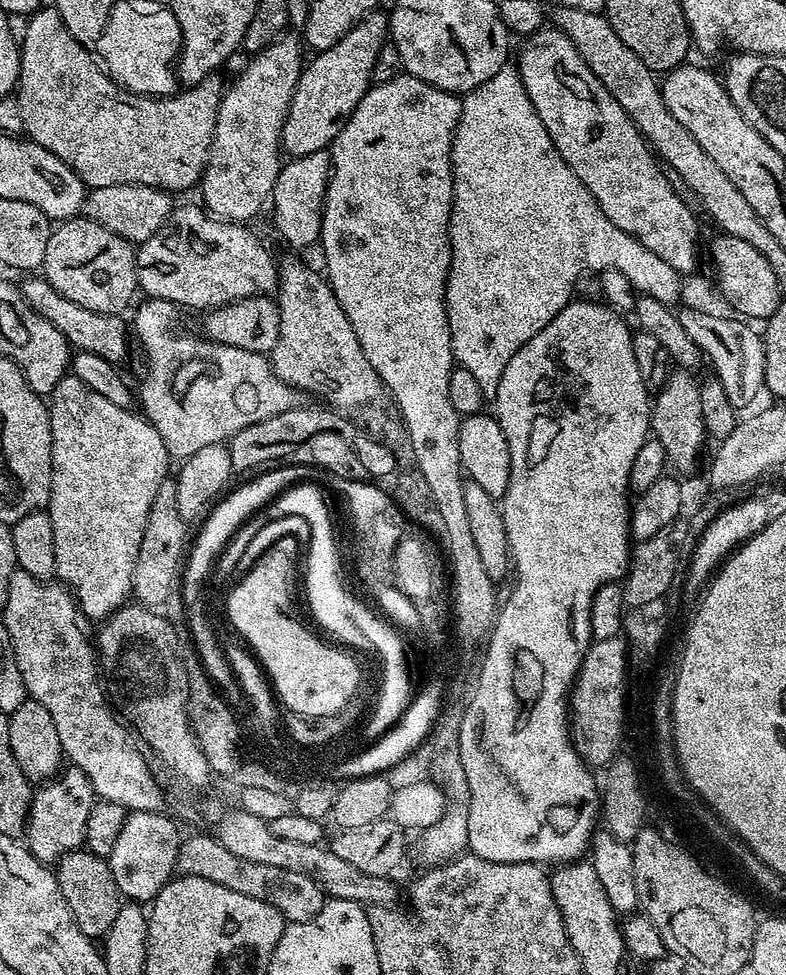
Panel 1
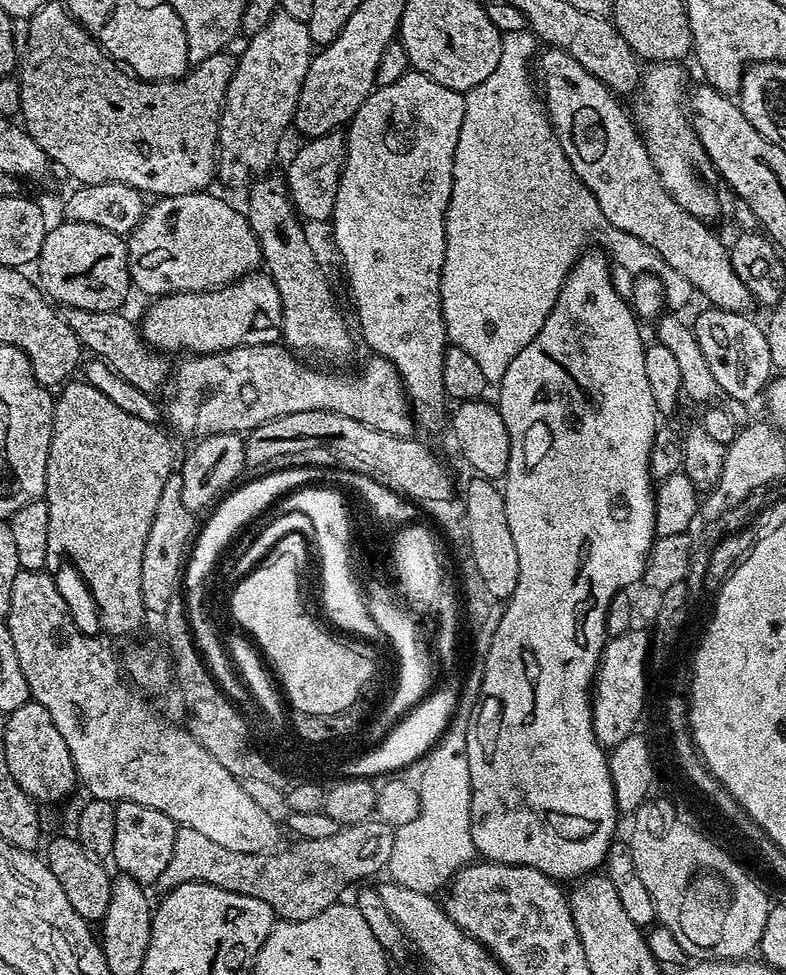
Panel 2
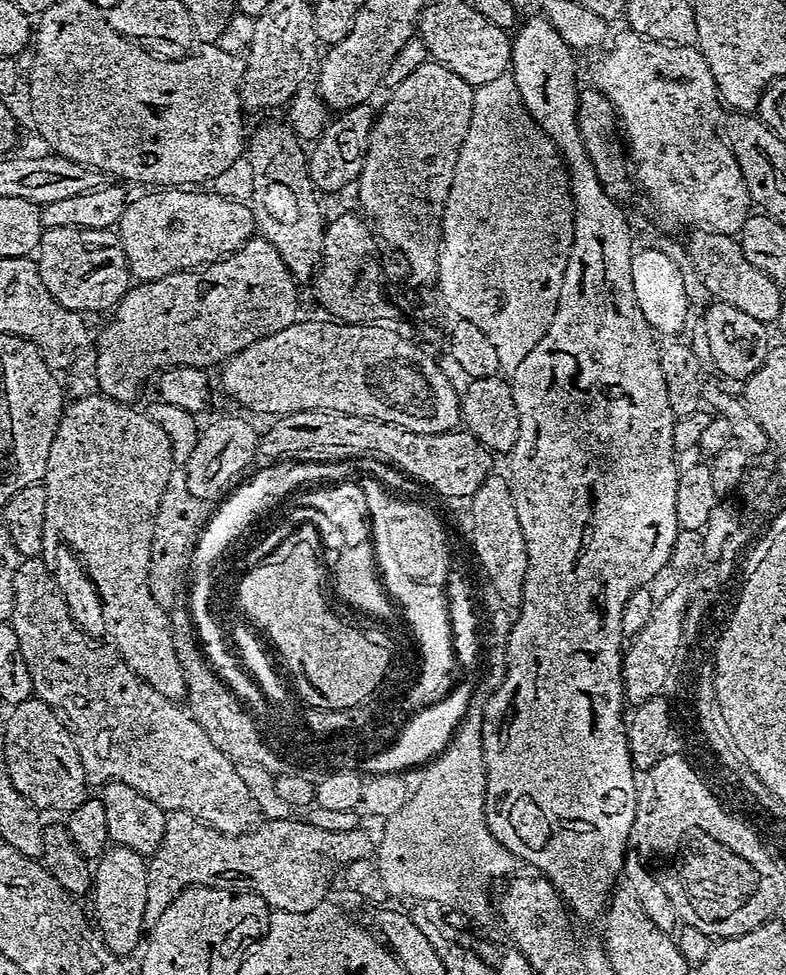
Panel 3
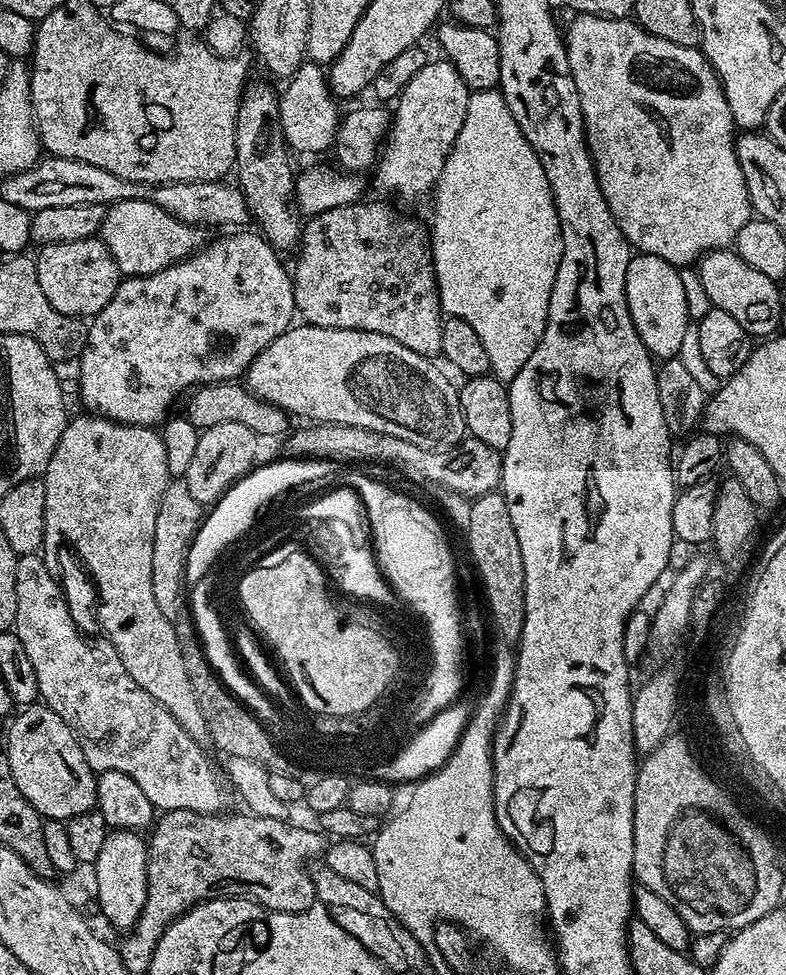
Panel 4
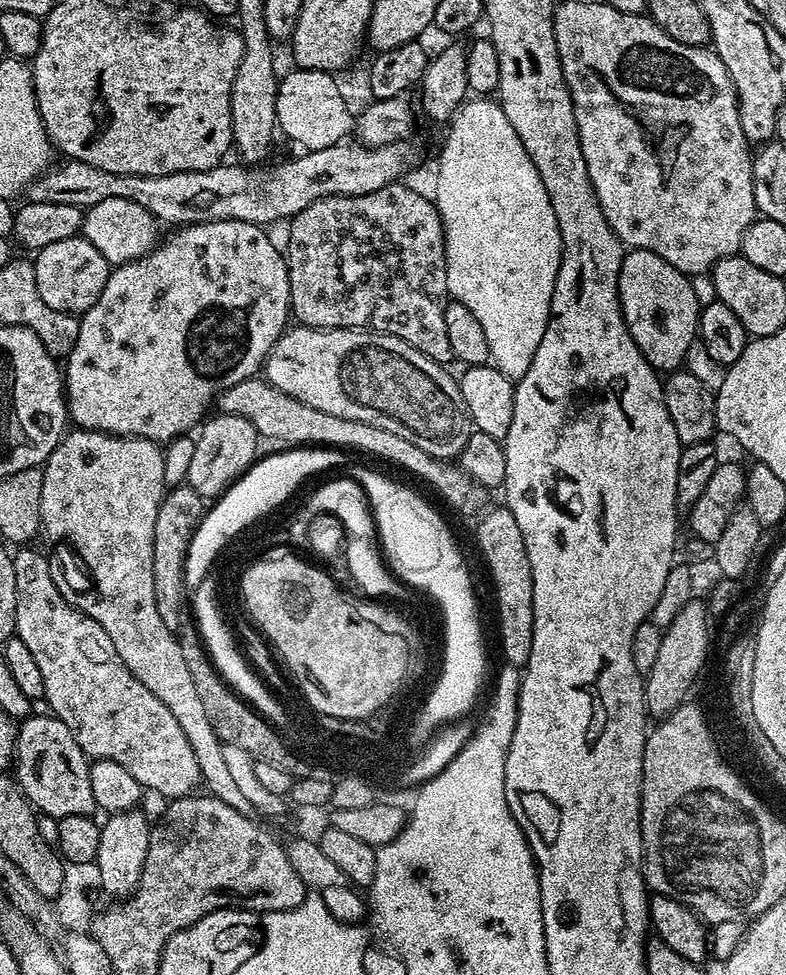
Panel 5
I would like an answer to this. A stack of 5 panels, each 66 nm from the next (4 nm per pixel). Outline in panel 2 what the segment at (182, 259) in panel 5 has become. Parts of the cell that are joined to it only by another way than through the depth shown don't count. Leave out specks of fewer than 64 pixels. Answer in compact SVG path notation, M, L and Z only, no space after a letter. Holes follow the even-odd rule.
M249 274L223 288L213 288L211 292L172 292L169 296L155 297L149 304L152 305L145 310L144 324L142 322L143 340L161 353L207 354L253 344L274 344L281 339L284 327L282 298L278 286L267 274Z

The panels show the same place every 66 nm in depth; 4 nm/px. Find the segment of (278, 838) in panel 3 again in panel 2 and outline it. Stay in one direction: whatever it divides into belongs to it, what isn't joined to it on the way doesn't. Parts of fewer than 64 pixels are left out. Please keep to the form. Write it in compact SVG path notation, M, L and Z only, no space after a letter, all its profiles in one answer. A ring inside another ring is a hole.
M369 818L341 827L333 836L300 842L289 852L251 856L226 850L193 828L177 827L176 849L158 884L164 890L190 882L213 884L266 902L280 920L305 920L322 914L322 910L337 903L336 891L343 884L383 873L387 869L395 837L391 825L379 818Z

